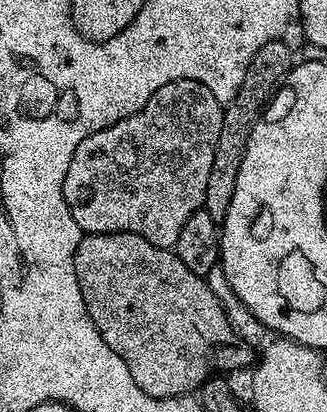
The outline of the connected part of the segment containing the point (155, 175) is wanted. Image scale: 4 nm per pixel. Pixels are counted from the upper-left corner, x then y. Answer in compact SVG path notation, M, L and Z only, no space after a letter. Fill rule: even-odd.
M178 79L174 83L166 83L166 87L158 87L158 91L154 91L154 95L148 100L146 107L142 107L142 111L121 121L115 121L102 131L90 133L86 139L82 139L82 143L78 143L78 151L74 151L74 159L70 159L70 167L66 171L64 180L64 198L70 207L70 215L74 219L74 223L78 223L78 227L85 234L133 233L154 243L154 247L163 249L175 247L186 219L190 219L190 215L194 215L204 208L206 187L210 183L210 167L214 167L214 153L218 151L218 139L222 135L224 111L225 106L220 105L218 99L214 99L212 90L207 89L202 83L190 79Z

